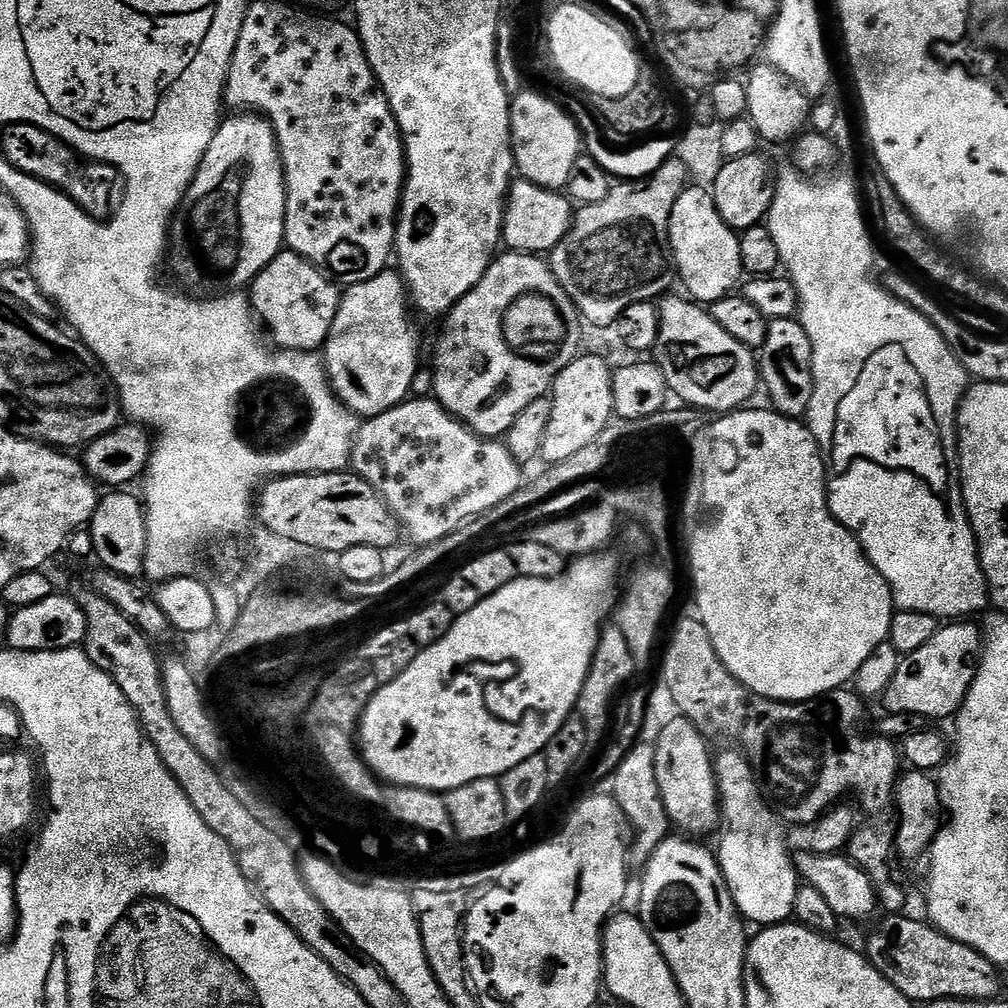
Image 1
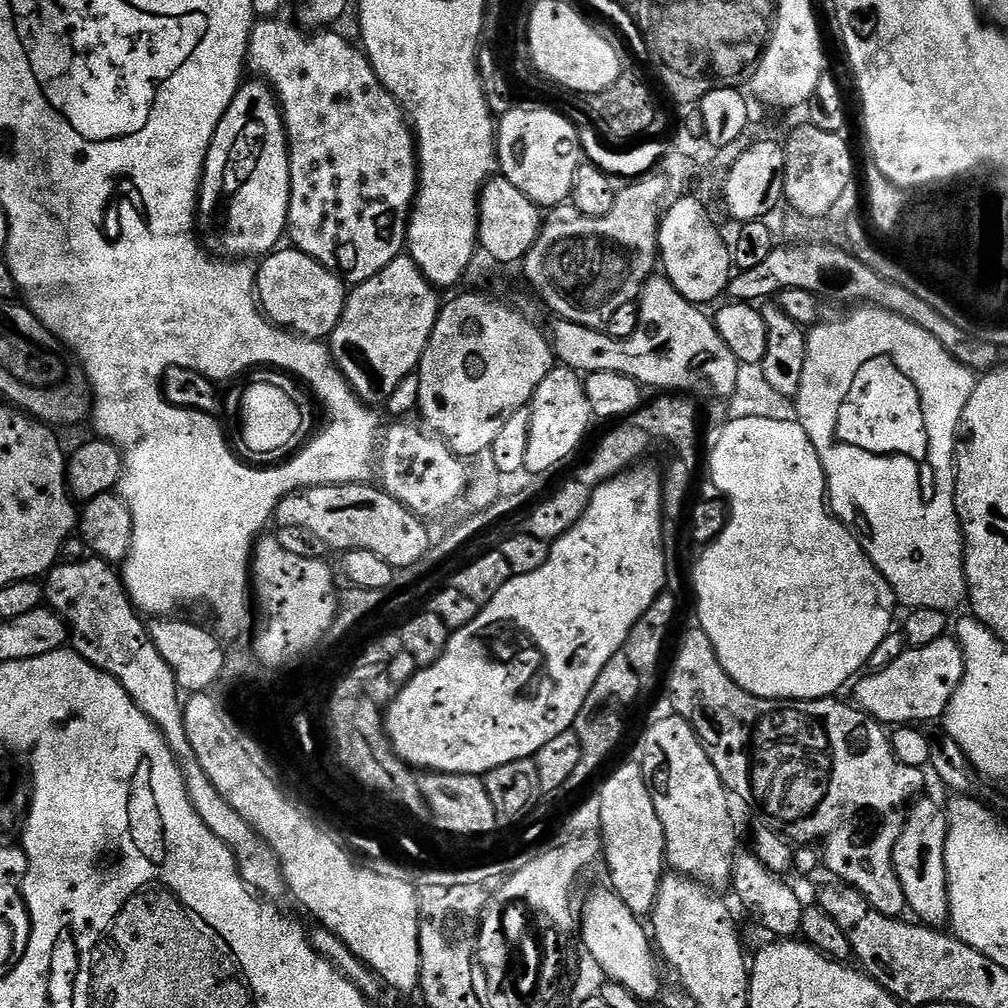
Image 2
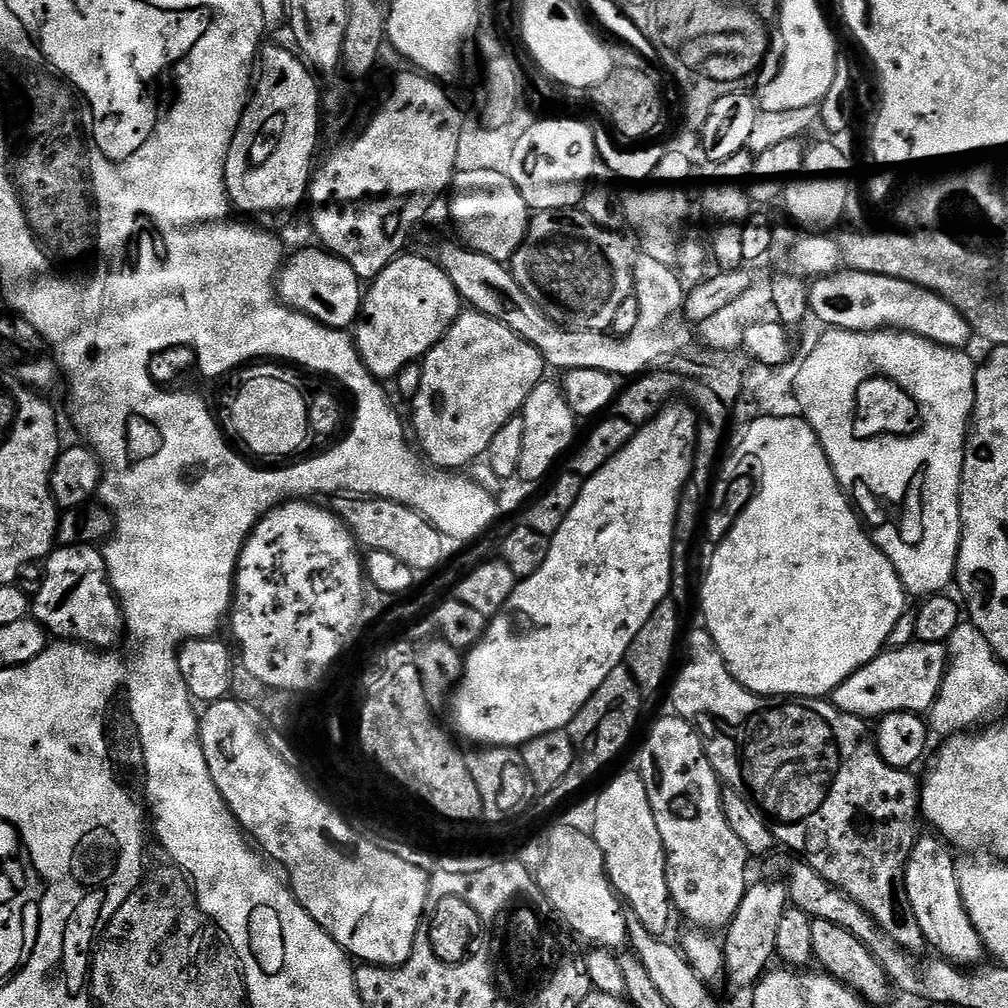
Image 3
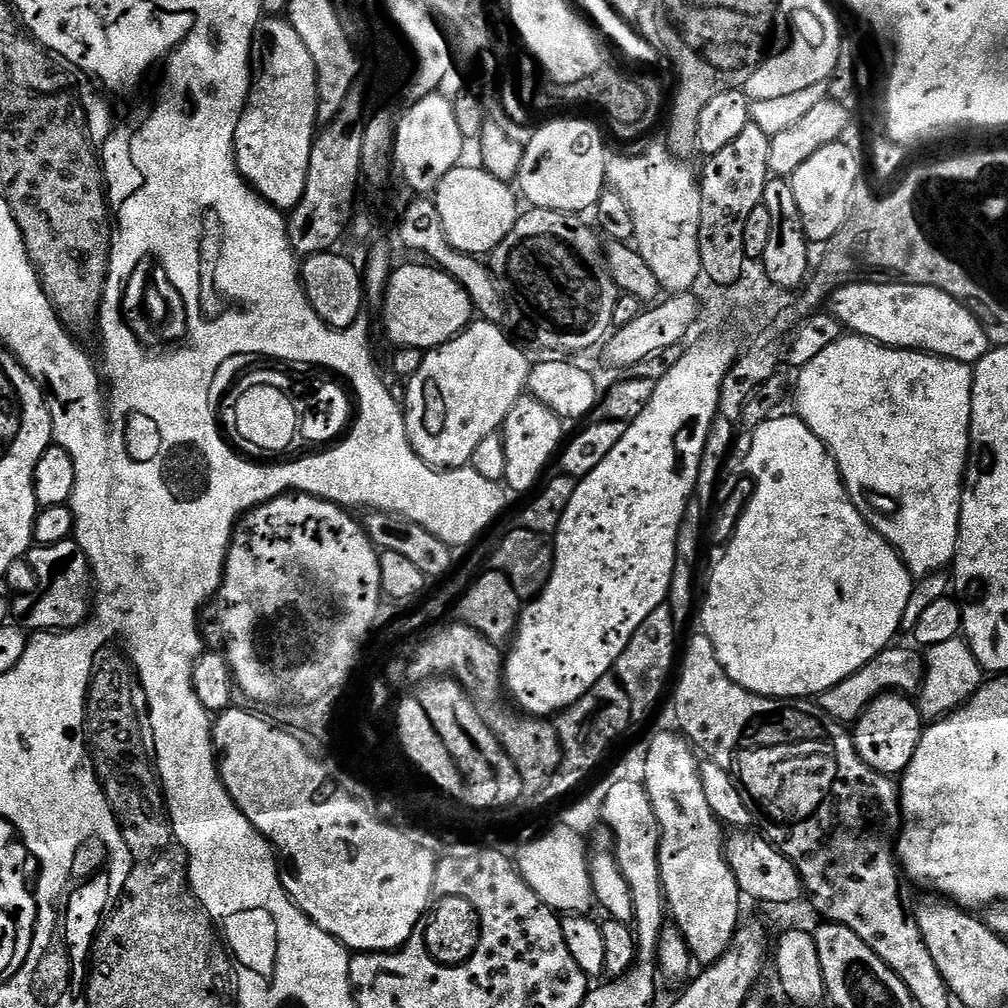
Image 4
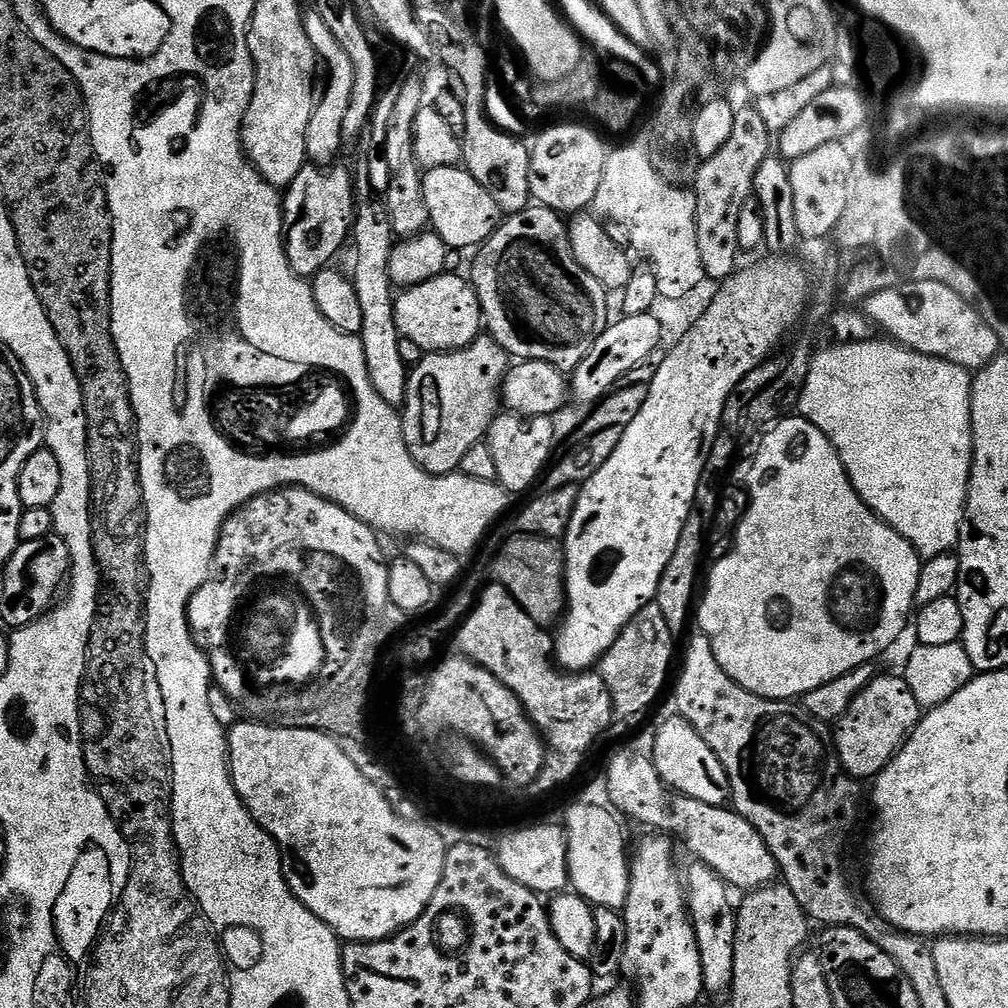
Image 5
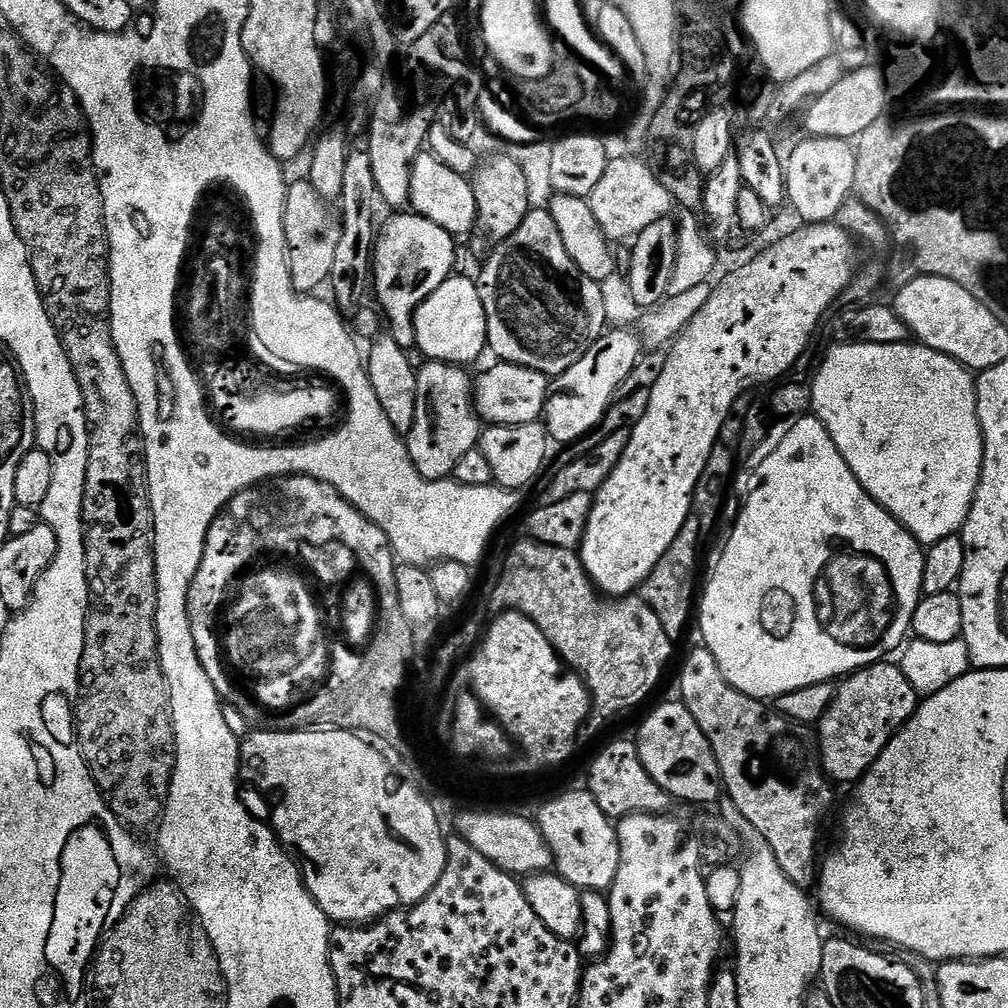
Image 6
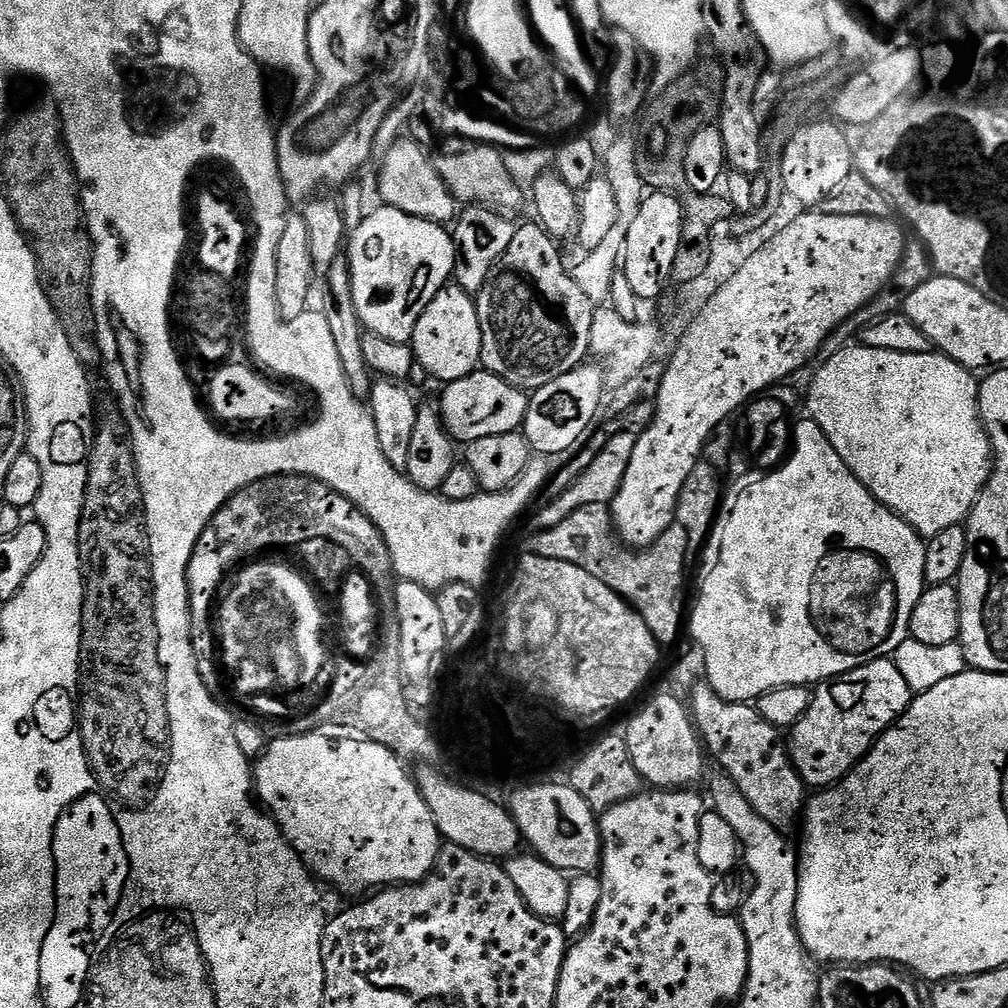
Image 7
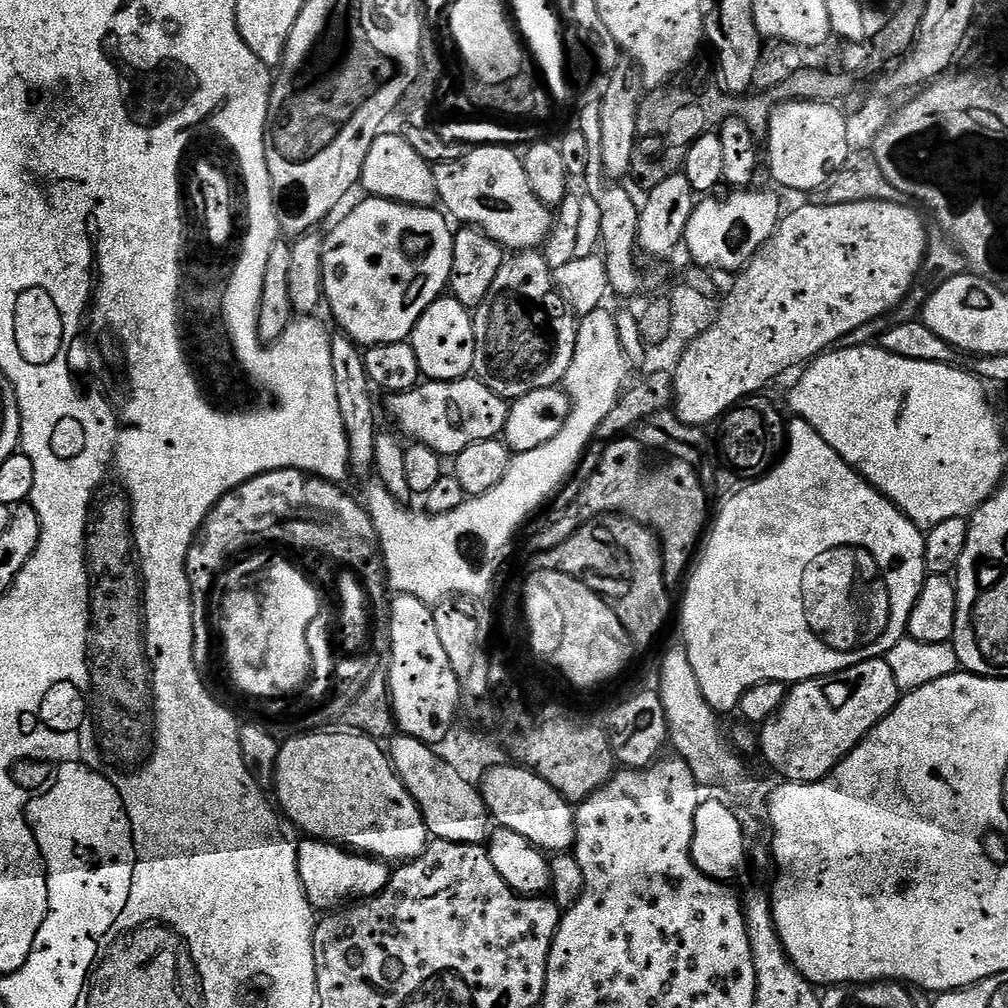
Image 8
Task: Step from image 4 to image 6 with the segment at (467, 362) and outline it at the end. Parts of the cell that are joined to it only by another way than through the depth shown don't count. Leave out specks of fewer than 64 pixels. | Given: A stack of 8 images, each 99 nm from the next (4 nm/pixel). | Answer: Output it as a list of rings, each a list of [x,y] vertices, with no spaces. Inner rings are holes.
[[[439,362],[425,363],[425,368],[422,367],[417,371],[417,408],[414,410],[414,422],[413,428],[409,430],[406,435],[406,443],[408,446],[408,453],[410,458],[414,462],[414,466],[418,470],[418,474],[422,474],[422,478],[427,480],[446,480],[451,477],[454,466],[458,466],[458,458],[462,458],[462,454],[466,454],[470,449],[477,447],[482,431],[482,421],[479,416],[476,415],[476,409],[474,407],[474,380],[470,375],[468,377],[469,369],[459,364],[441,364]]]

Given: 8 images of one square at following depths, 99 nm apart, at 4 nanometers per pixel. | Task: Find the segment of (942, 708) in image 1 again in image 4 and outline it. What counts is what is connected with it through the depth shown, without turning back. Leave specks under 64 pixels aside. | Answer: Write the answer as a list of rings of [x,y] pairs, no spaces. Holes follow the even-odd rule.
[[[889,646],[878,653],[866,666],[862,666],[850,678],[838,682],[830,690],[820,693],[818,703],[820,709],[827,716],[834,718],[839,724],[845,726],[855,725],[869,706],[883,696],[885,692],[899,692],[901,694],[916,694],[924,683],[924,661],[919,651],[911,652],[908,648],[896,648]]]

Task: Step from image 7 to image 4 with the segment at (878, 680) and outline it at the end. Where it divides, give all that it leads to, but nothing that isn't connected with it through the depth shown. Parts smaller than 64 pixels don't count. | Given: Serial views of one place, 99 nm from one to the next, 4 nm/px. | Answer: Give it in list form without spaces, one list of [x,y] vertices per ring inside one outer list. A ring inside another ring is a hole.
[[[885,692],[872,703],[854,725],[856,752],[876,772],[883,776],[899,777],[910,766],[914,750],[918,750],[920,735],[924,733],[926,721],[920,714],[915,699],[899,692]]]

